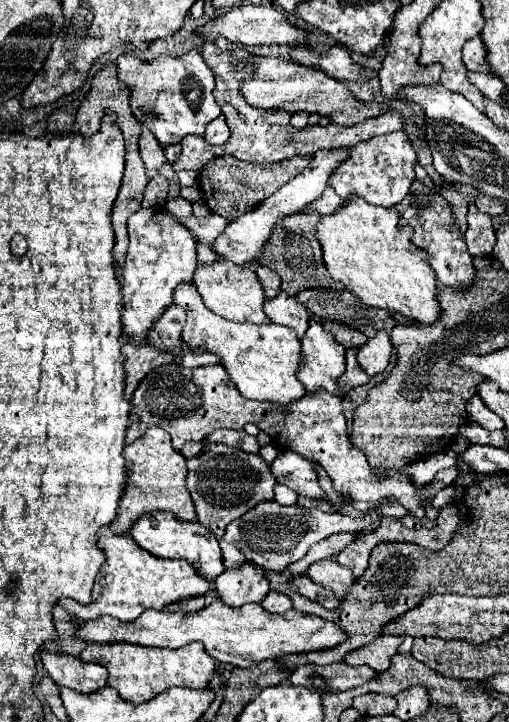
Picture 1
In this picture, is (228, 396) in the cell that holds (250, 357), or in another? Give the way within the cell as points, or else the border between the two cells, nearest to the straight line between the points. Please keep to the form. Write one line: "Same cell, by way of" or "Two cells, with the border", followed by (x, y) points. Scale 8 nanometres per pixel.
Two cells, with the border (222, 364), (228, 372), (230, 381), (233, 381), (233, 384), (237, 386), (237, 390), (246, 399), (276, 404), (280, 407), (290, 407), (308, 393)

